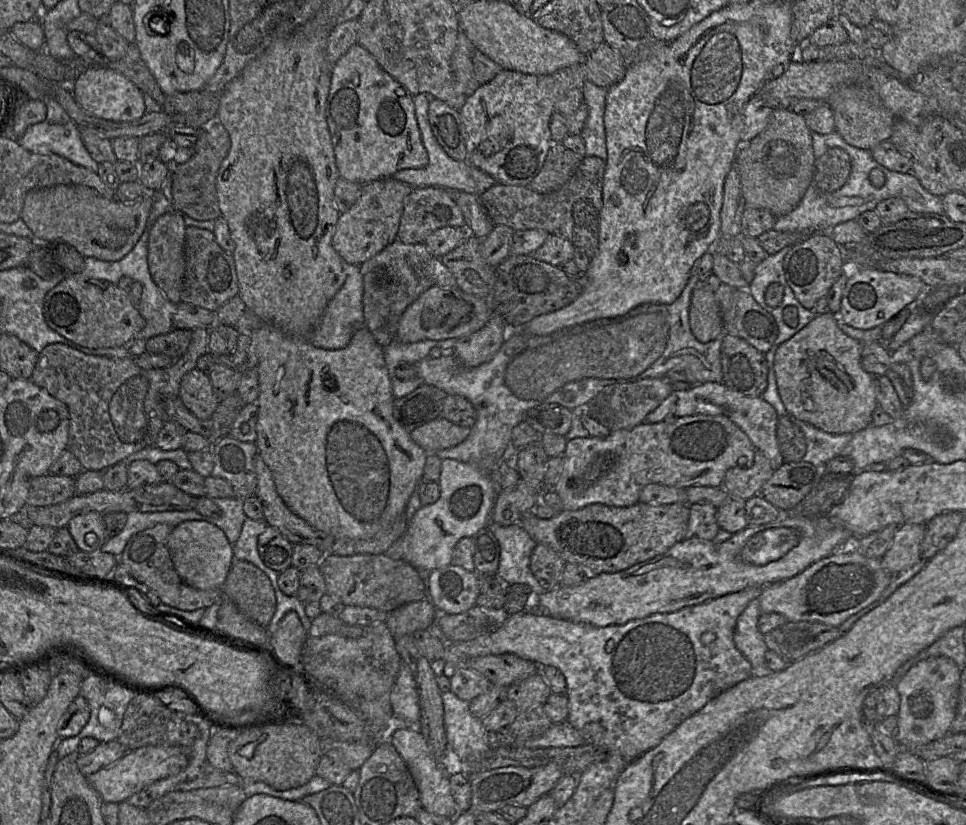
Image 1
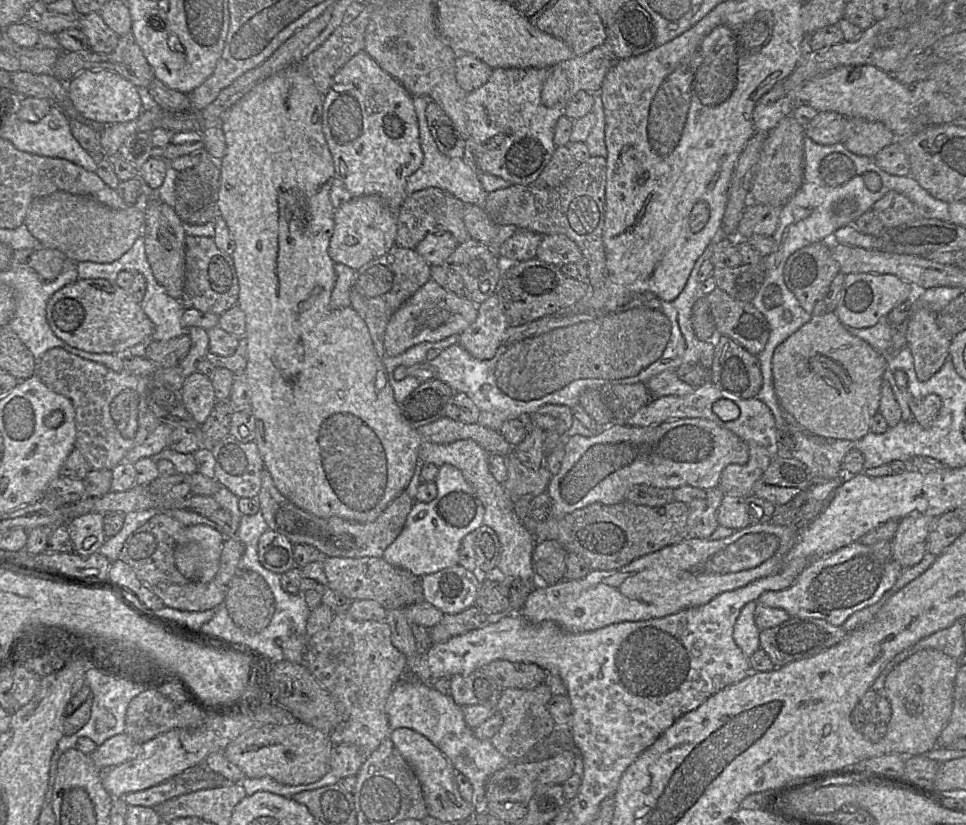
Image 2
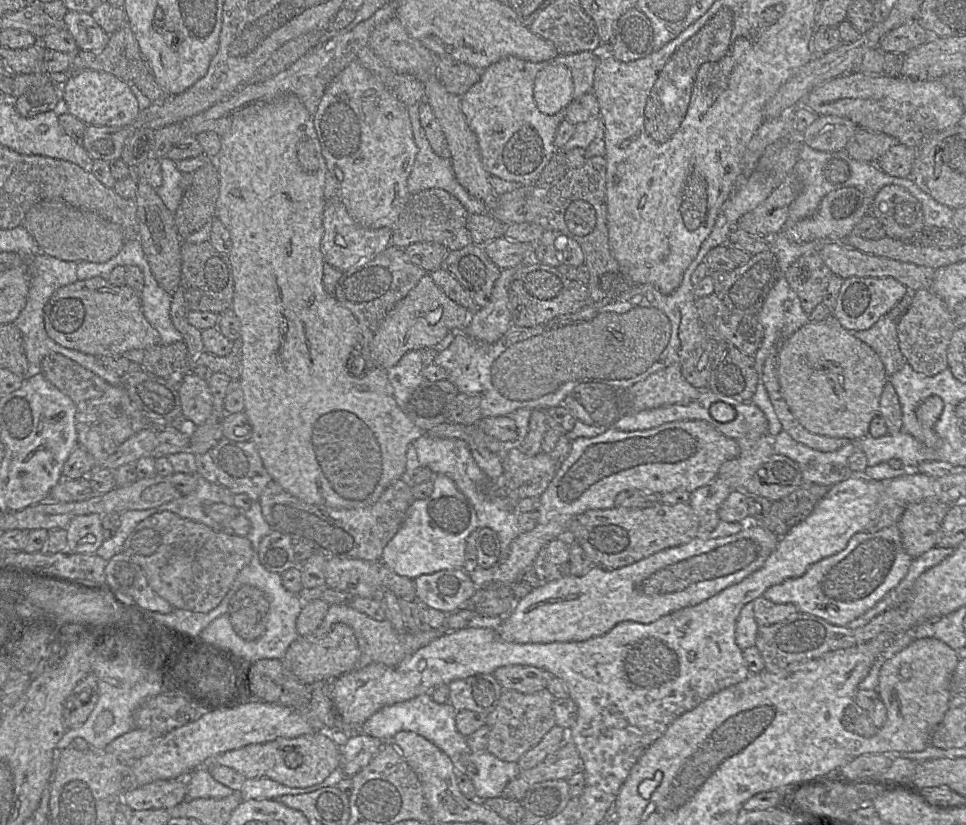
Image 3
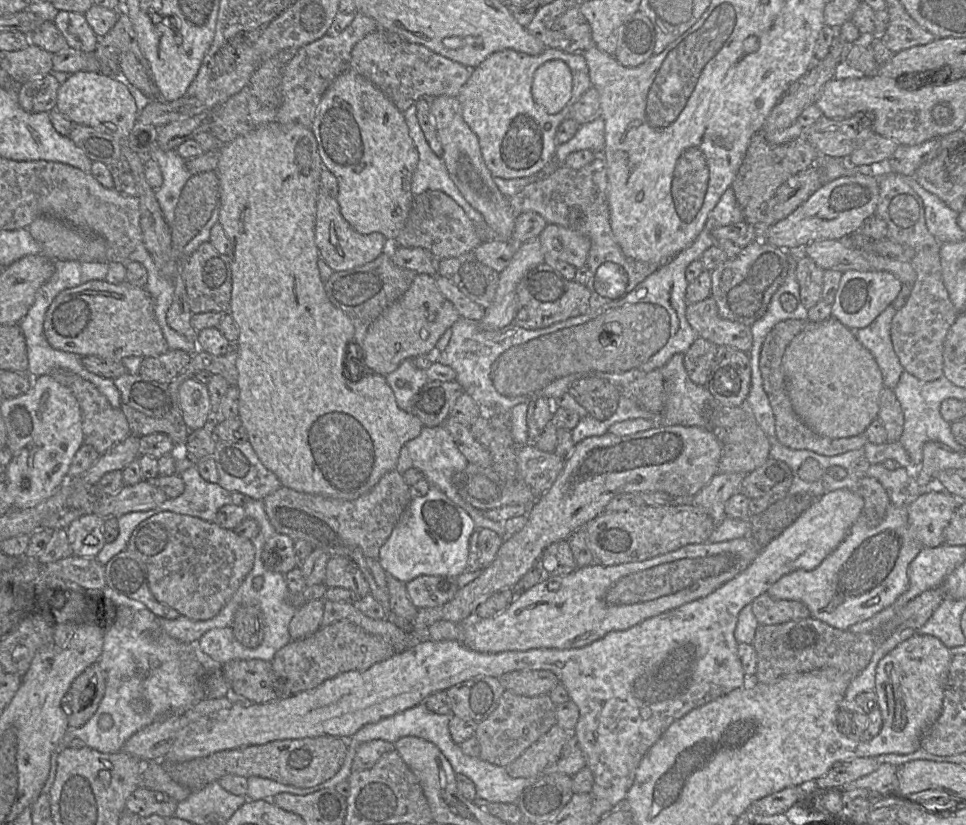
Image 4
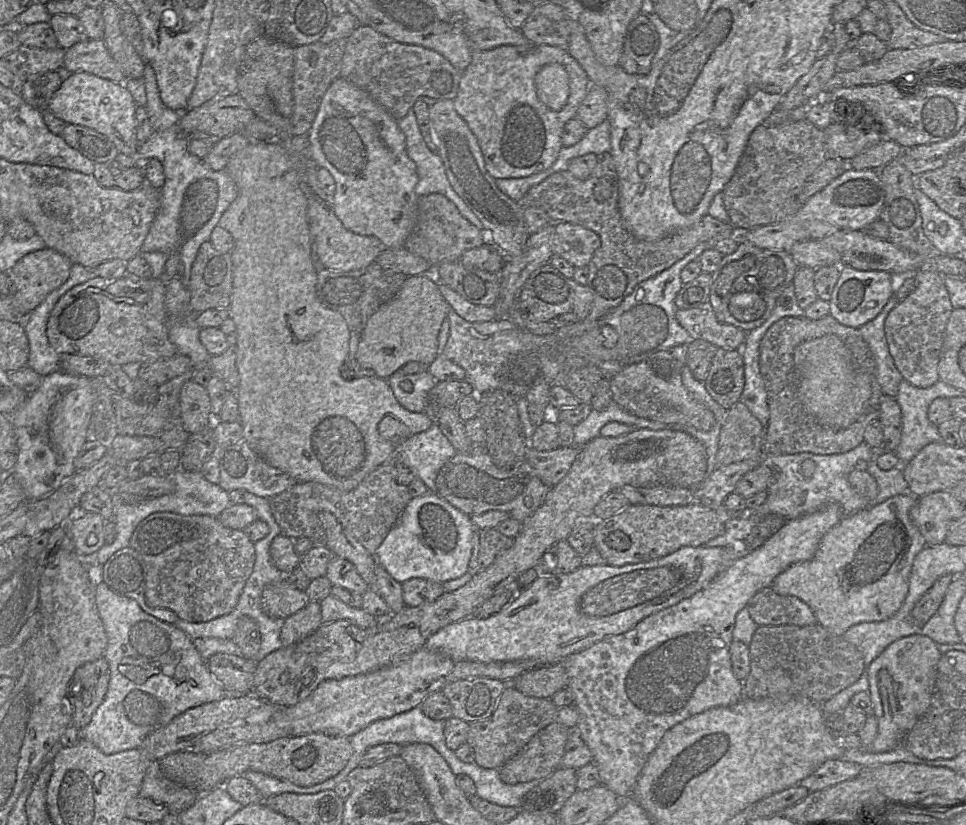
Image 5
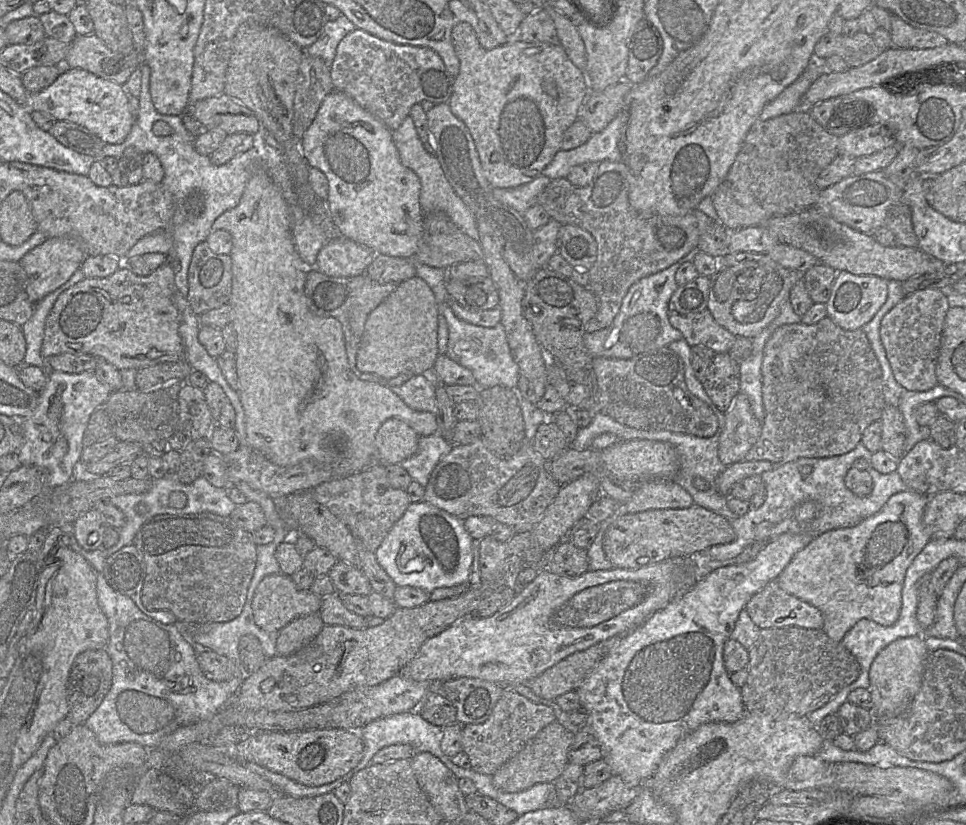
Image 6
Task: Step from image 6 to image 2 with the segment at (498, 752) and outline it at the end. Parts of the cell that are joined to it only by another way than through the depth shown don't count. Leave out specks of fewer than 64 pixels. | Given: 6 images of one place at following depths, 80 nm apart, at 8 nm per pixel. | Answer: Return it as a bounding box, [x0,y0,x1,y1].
[490,682,556,760]

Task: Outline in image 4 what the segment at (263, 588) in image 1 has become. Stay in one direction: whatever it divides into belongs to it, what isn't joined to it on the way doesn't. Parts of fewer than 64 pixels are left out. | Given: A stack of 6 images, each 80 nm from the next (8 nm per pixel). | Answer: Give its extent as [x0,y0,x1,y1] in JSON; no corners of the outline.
[231,604,264,648]

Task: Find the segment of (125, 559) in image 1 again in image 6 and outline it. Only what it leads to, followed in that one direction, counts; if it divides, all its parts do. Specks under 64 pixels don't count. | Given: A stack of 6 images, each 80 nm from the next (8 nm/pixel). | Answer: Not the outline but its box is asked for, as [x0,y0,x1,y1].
[133,512,257,624]

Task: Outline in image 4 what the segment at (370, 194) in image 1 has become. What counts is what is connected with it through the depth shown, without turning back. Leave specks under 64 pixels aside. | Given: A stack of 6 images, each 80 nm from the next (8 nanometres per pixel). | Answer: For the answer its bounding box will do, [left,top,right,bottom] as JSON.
[315,181,391,271]

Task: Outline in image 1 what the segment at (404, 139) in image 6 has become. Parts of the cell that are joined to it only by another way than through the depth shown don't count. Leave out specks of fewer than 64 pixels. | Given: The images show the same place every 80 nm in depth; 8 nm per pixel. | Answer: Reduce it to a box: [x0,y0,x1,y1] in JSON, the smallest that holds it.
[392,95,479,195]

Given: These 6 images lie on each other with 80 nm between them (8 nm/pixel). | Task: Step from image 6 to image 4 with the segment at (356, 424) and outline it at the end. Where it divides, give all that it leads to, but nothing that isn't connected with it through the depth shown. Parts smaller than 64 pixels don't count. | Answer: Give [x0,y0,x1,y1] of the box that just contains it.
[216,123,423,500]

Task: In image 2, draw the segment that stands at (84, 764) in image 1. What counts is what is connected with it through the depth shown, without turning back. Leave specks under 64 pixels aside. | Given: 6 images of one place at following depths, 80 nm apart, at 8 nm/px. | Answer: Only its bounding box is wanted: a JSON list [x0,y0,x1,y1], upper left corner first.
[90,733,139,770]

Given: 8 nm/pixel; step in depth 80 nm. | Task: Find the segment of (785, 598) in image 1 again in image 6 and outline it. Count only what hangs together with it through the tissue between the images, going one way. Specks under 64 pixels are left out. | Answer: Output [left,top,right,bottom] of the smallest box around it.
[776,490,930,642]

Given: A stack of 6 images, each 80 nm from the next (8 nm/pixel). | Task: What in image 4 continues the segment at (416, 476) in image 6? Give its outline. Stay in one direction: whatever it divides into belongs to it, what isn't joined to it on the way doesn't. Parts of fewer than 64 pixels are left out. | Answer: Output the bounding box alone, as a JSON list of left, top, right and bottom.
[405,426,507,539]

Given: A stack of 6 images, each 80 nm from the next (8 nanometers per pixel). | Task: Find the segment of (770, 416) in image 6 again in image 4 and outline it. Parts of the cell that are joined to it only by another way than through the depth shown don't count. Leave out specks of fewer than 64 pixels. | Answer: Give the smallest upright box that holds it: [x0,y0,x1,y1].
[759,319,868,456]

